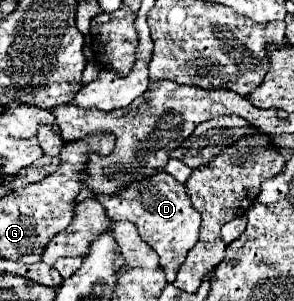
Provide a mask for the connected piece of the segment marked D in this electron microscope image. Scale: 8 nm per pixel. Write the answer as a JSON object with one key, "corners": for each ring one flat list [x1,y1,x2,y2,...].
{"corners":[[157,172,147,180,131,182,117,196,99,194,95,198,103,204,109,220,127,220,137,226,139,236,159,254,159,264,165,272,167,282,173,282,179,266,187,258,187,252,197,244,201,224,201,214,191,206,185,186,179,184,171,174]]}

